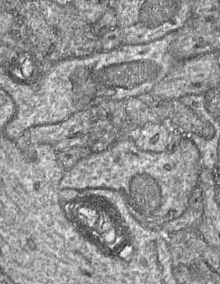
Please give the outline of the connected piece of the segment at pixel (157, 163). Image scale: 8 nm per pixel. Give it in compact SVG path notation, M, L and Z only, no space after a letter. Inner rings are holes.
M131 136L119 138L102 152L91 153L80 159L70 170L65 171L60 189L84 190L106 188L118 191L124 197L131 215L145 228L157 229L166 222L180 217L188 208L194 188L199 184L201 156L197 146L188 137L184 137L173 151L148 152L140 150Z

